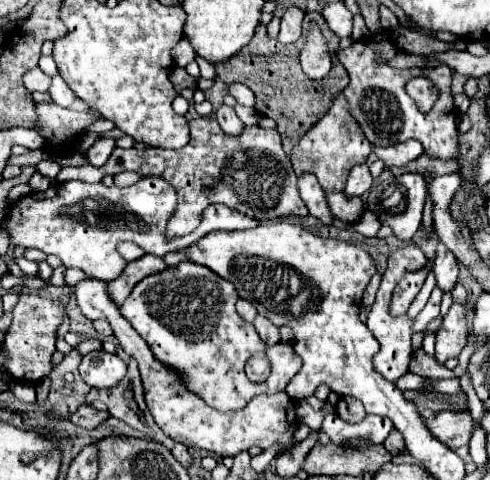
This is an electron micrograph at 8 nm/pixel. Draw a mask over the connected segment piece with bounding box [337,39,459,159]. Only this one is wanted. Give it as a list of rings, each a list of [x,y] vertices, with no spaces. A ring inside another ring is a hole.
[[[355,41],[347,49],[337,51],[337,59],[345,65],[349,71],[349,85],[343,89],[343,97],[347,99],[349,113],[351,117],[361,125],[365,137],[369,139],[371,145],[379,147],[389,147],[407,139],[417,139],[423,143],[425,153],[431,157],[439,159],[457,159],[457,109],[453,105],[453,95],[451,95],[451,69],[445,65],[439,65],[437,69],[429,69],[429,73],[421,73],[441,89],[441,97],[433,105],[433,109],[423,115],[419,113],[415,101],[405,93],[405,83],[413,77],[419,77],[419,73],[403,73],[403,69],[393,69],[387,65],[387,59],[397,53],[399,49],[391,43],[385,41],[381,47],[377,47],[371,41]],[[377,51],[383,53],[383,65],[377,65],[375,57]]]

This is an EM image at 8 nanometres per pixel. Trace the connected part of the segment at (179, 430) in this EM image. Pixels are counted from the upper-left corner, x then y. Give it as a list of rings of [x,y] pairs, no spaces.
[[[85,279],[85,281],[77,283],[75,287],[77,287],[75,297],[77,297],[81,313],[91,321],[105,319],[113,327],[115,339],[119,341],[121,349],[127,355],[137,359],[141,381],[143,381],[143,391],[145,391],[145,403],[147,403],[155,423],[163,429],[165,435],[169,435],[171,439],[175,439],[187,447],[199,447],[199,449],[205,449],[211,453],[221,453],[221,457],[233,457],[241,451],[247,451],[253,445],[257,445],[261,449],[269,449],[273,443],[283,443],[281,451],[285,451],[295,443],[293,441],[295,425],[289,421],[289,409],[291,407],[295,409],[295,403],[287,393],[257,395],[245,409],[233,411],[233,413],[221,413],[217,409],[209,409],[201,401],[201,397],[189,393],[185,389],[185,385],[181,385],[181,381],[177,381],[177,377],[173,375],[171,369],[163,369],[165,365],[159,365],[159,361],[153,357],[149,345],[137,335],[137,331],[129,325],[129,321],[125,321],[121,317],[119,307],[113,305],[113,301],[109,301],[103,281]]]

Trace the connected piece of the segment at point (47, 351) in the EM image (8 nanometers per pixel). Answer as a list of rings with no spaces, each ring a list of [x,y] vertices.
[[[21,293],[19,303],[13,309],[13,323],[3,339],[5,353],[9,355],[5,367],[13,381],[37,383],[47,373],[51,373],[51,355],[55,353],[55,331],[63,321],[63,311],[65,309],[61,303],[45,299],[43,295]]]

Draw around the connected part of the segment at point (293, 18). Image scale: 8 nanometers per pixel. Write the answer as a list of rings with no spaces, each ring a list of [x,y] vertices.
[[[289,9],[289,13],[281,19],[281,31],[277,41],[283,45],[291,45],[301,37],[301,23],[303,23],[303,15],[299,9]]]

